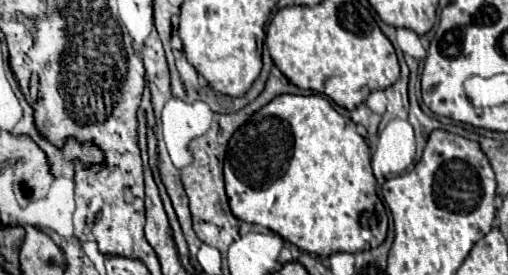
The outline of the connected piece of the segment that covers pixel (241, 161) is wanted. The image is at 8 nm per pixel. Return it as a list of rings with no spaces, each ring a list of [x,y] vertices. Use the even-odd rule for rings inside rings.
[[[280,94],[240,126],[228,144],[224,182],[232,214],[238,220],[270,228],[298,250],[320,258],[334,252],[376,248],[384,242],[388,232],[386,208],[376,196],[368,144],[356,132],[356,124],[348,116],[338,114],[320,94]]]

